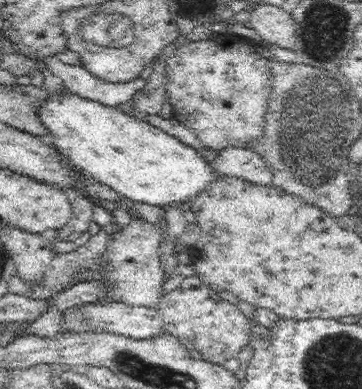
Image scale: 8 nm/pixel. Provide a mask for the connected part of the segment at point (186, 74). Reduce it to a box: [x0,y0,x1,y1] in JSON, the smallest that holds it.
[166,33,273,150]

